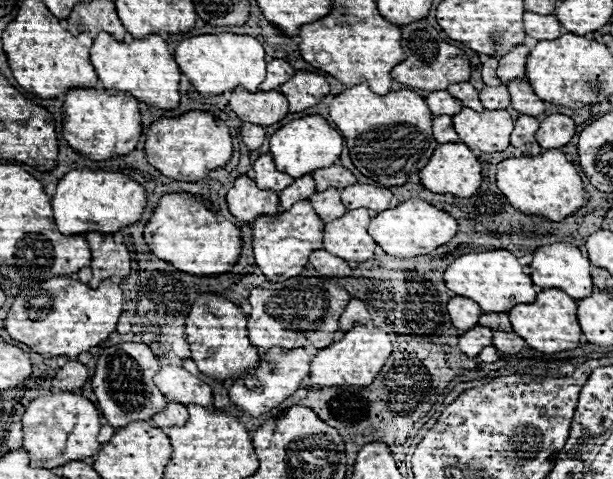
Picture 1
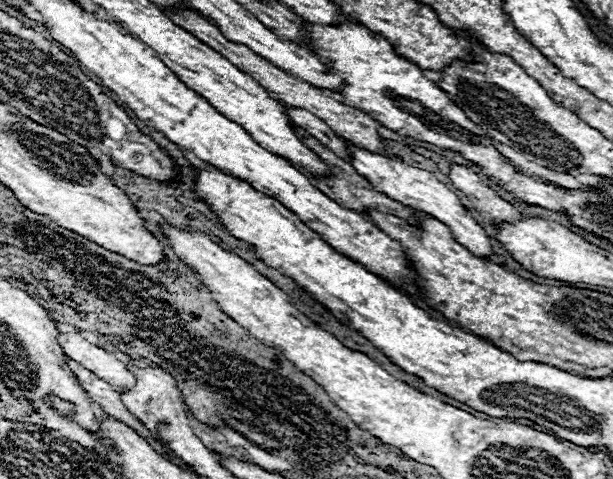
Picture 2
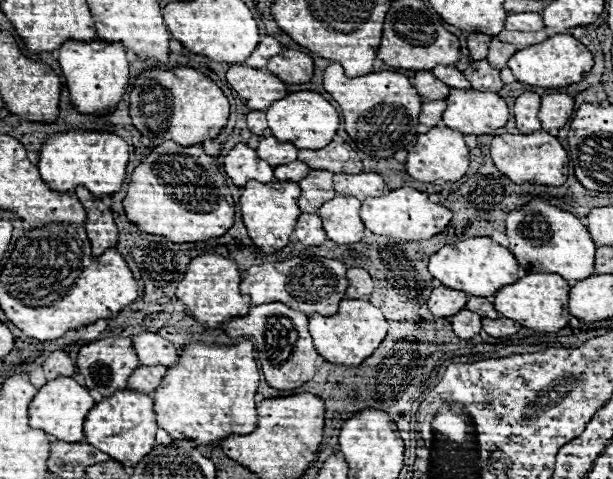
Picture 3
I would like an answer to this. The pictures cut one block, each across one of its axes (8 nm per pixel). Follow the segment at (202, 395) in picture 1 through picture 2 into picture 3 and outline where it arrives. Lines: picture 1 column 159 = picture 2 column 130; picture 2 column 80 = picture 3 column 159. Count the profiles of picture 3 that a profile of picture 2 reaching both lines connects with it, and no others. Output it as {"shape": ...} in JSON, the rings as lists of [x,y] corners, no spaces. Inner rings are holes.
{"shape":[[[144,332],[138,336],[132,336],[132,342],[140,358],[140,364],[162,364],[166,368],[178,364],[178,350],[174,348],[172,342],[168,342],[158,334]]]}

